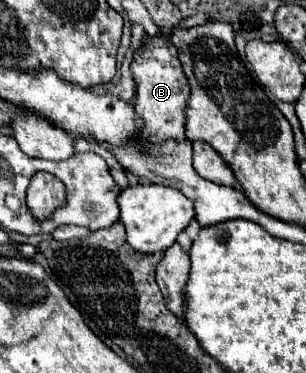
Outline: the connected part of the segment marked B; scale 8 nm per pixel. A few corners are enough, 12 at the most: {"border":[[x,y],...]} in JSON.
{"border":[[168,37],[134,55],[134,109],[150,139],[184,139],[190,87]]}

